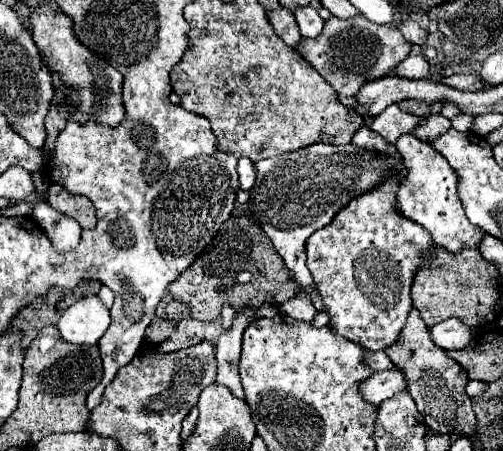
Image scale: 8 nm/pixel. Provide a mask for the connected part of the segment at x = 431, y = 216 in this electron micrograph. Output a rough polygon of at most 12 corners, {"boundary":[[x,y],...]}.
{"boundary":[[415,135],[395,147],[397,211],[451,253],[477,247],[457,175]]}

